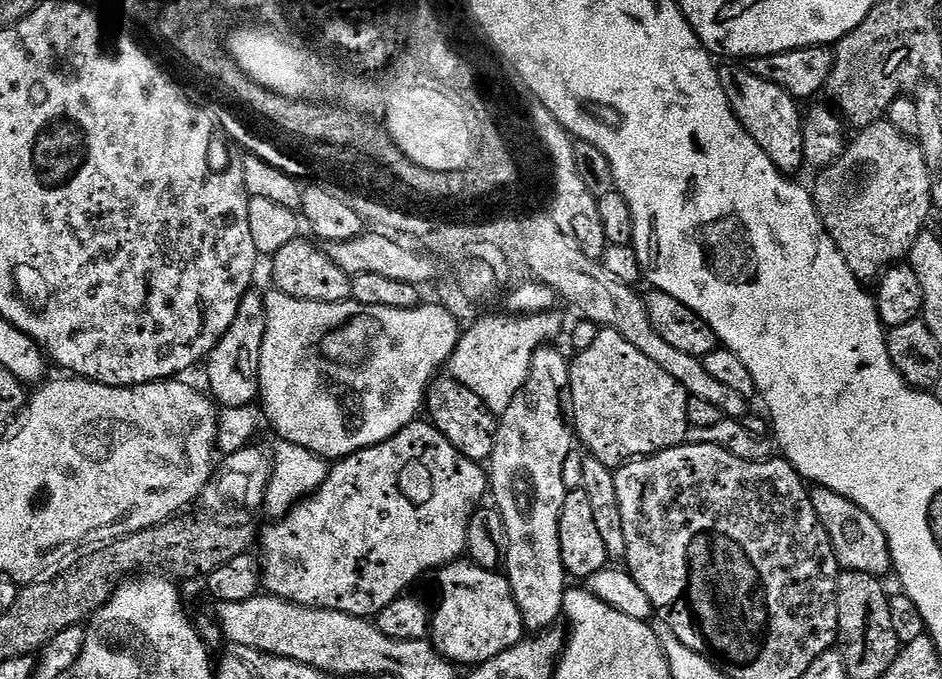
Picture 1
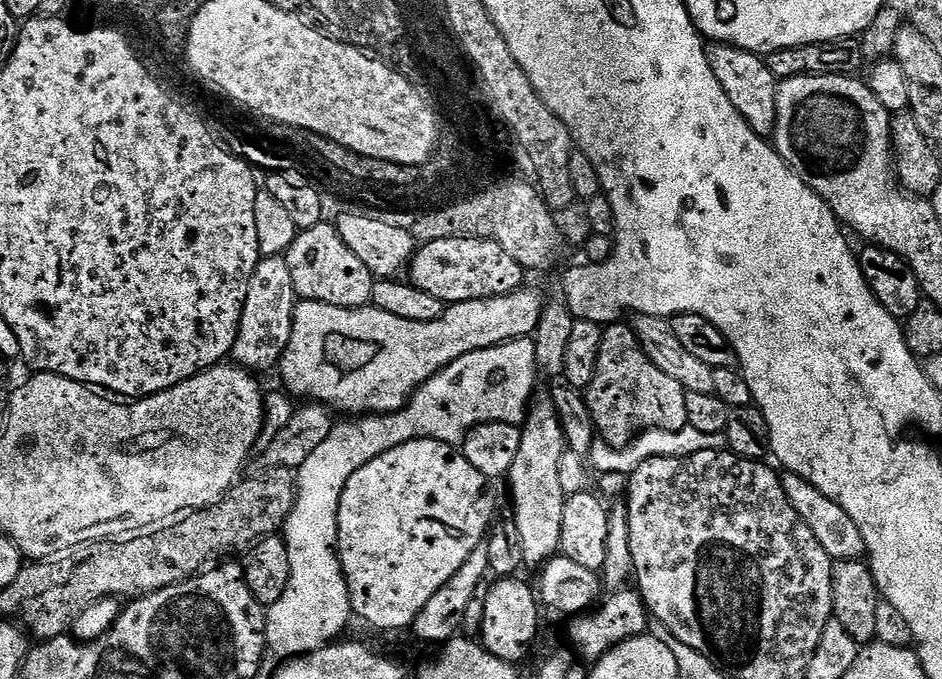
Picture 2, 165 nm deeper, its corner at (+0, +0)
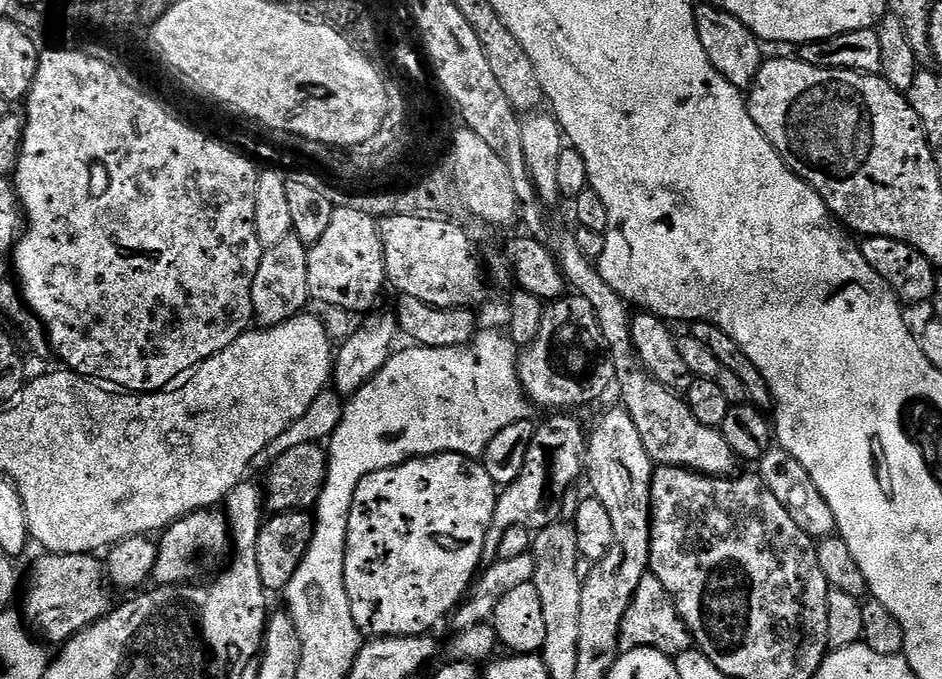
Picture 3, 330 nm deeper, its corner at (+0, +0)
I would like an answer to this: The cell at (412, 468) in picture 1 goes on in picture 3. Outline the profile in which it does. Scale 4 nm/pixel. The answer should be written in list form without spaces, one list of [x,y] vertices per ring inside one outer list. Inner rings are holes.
[[[443,452],[437,456],[422,456],[415,460],[407,460],[386,470],[378,470],[374,474],[364,476],[358,482],[356,493],[352,499],[352,508],[348,511],[348,540],[344,551],[344,585],[352,611],[352,621],[357,629],[368,638],[423,636],[431,633],[432,627],[440,619],[447,617],[465,599],[474,577],[477,575],[480,560],[485,559],[484,543],[488,530],[492,526],[494,510],[496,509],[497,485],[492,483],[486,470],[479,463],[473,462],[467,456],[459,456],[453,452]]]

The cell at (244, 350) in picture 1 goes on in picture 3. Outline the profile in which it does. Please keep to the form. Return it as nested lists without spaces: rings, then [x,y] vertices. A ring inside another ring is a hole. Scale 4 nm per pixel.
[[[290,234],[282,242],[278,242],[272,248],[265,251],[258,266],[258,274],[254,274],[254,286],[252,287],[251,315],[256,318],[261,329],[273,328],[282,322],[286,322],[292,316],[305,311],[304,303],[309,303],[308,279],[308,248],[299,240],[295,234]]]

